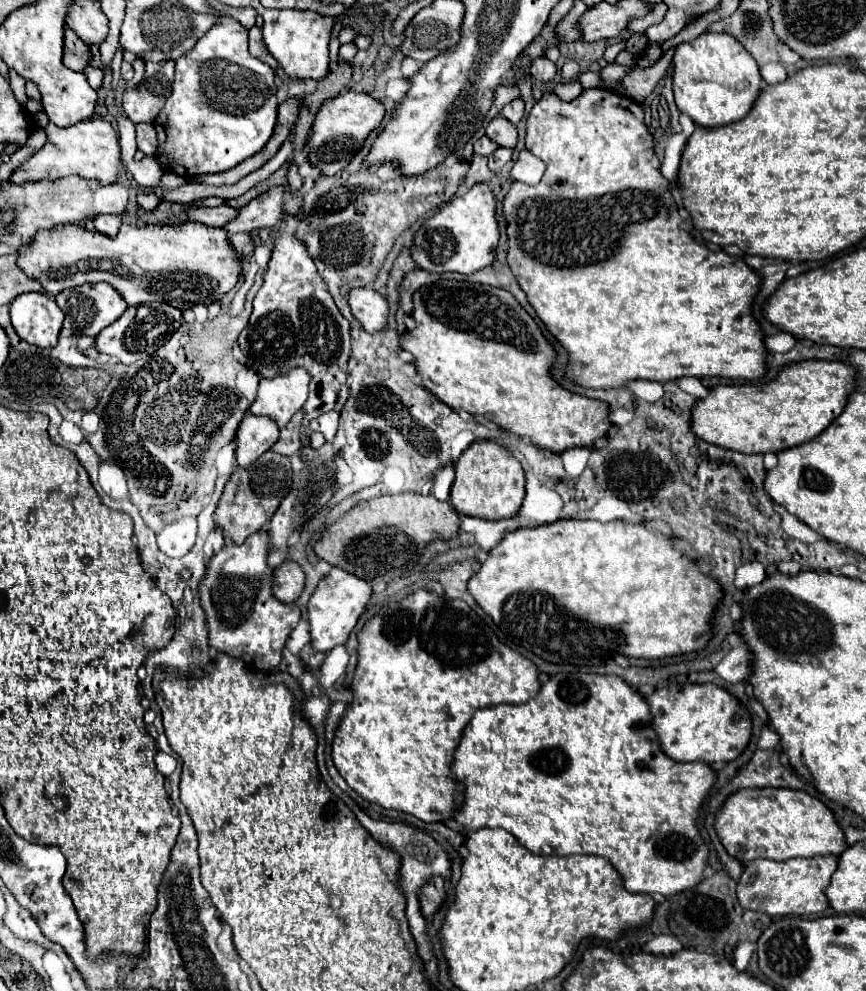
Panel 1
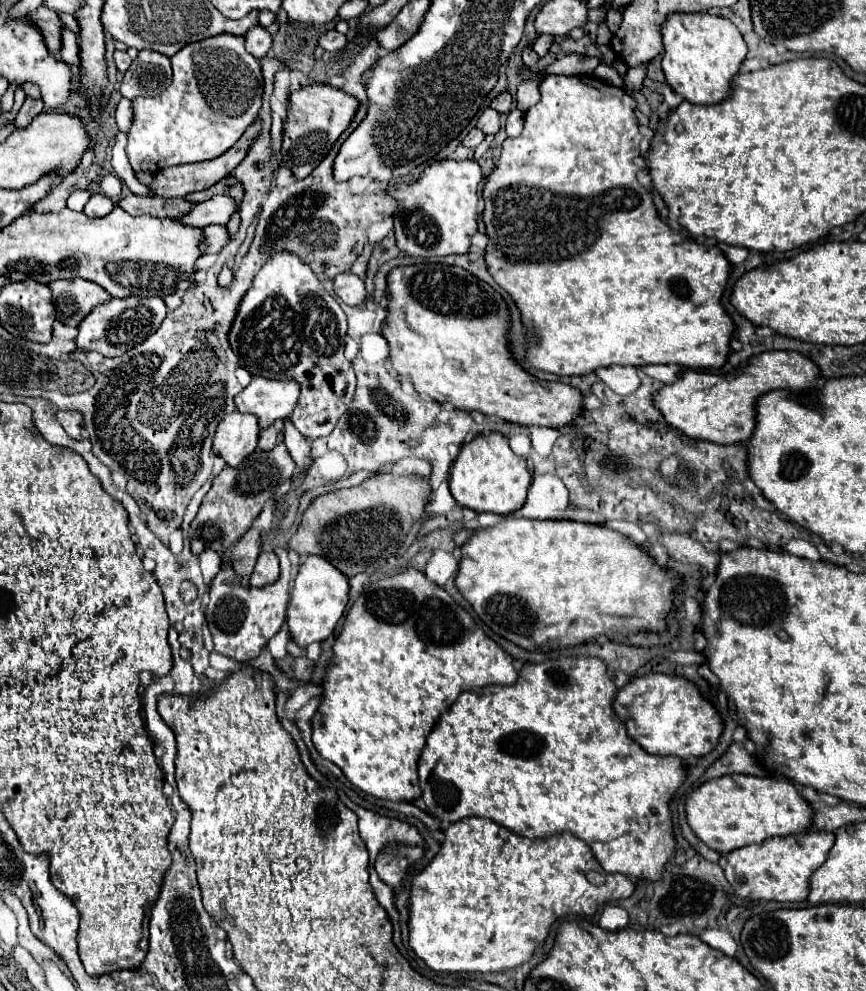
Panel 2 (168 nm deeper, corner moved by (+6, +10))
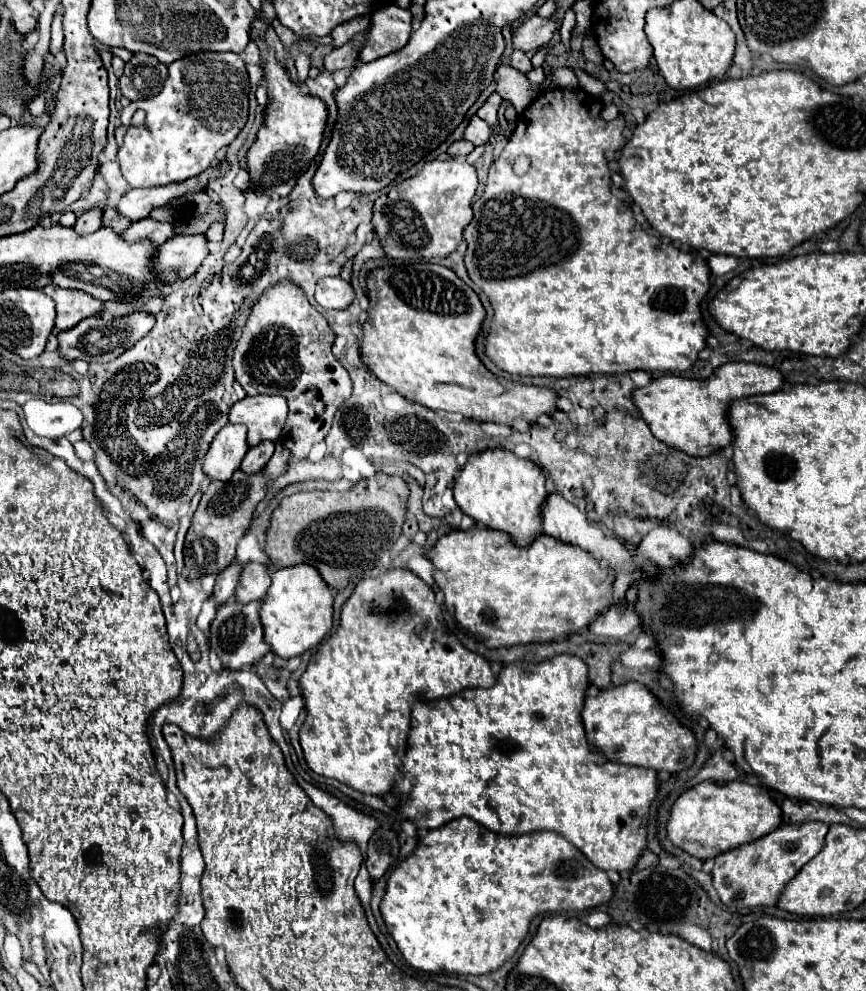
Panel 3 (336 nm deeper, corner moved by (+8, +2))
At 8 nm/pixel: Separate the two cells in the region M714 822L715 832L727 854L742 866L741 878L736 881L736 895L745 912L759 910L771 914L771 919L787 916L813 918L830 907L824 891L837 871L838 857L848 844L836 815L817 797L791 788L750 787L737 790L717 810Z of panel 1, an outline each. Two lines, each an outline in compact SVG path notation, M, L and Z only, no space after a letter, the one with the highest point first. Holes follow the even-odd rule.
M746 788L727 797L715 814L713 824L717 836L727 854L741 866L757 858L784 861L791 858L809 858L834 854L839 857L847 848L842 827L834 812L811 793L791 788Z
M834 854L784 861L763 858L751 860L742 866L741 878L736 881L739 905L747 913L749 910L759 910L771 914L771 919L787 916L813 918L830 907L824 891L837 868L838 857Z

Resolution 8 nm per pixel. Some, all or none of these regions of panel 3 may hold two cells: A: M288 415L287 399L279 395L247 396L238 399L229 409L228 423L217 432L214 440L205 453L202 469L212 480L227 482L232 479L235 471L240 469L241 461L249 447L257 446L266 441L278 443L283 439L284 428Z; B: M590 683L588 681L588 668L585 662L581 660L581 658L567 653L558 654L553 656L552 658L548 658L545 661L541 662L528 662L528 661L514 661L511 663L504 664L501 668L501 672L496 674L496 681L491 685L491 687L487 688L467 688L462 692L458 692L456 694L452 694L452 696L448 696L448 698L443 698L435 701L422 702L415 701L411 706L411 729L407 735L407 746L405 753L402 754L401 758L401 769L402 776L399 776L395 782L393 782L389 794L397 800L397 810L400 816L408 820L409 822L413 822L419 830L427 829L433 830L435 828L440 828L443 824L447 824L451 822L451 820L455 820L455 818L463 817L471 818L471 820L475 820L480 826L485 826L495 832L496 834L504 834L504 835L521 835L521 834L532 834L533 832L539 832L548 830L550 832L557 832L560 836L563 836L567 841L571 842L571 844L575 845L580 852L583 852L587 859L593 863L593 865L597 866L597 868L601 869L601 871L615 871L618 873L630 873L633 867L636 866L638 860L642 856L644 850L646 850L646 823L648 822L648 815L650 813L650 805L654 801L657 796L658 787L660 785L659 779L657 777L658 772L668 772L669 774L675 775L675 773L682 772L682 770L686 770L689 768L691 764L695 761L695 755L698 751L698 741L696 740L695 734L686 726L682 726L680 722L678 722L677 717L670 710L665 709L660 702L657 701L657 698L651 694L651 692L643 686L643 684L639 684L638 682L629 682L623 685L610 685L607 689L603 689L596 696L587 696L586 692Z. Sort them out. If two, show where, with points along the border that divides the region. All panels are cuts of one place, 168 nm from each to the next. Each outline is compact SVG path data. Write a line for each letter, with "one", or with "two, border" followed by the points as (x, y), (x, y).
A: two, border (228, 423), (241, 423), (246, 428), (246, 443), (248, 447)
B: two, border (586, 697), (582, 701), (579, 719), (591, 747), (613, 762), (649, 767), (657, 772)

